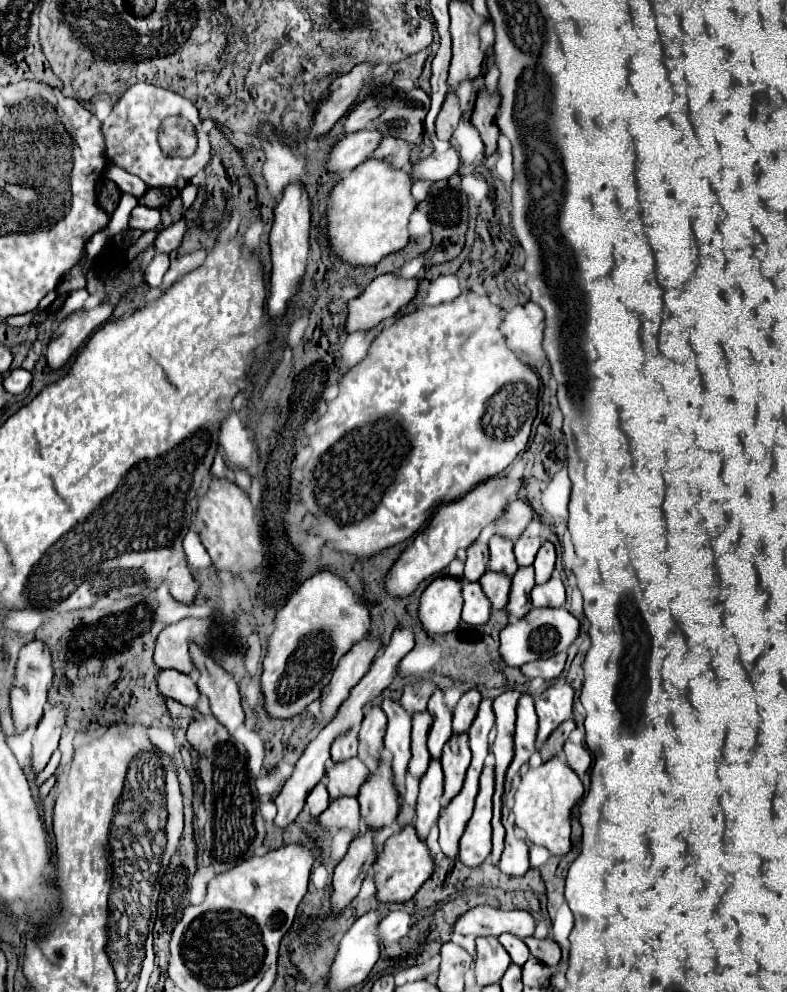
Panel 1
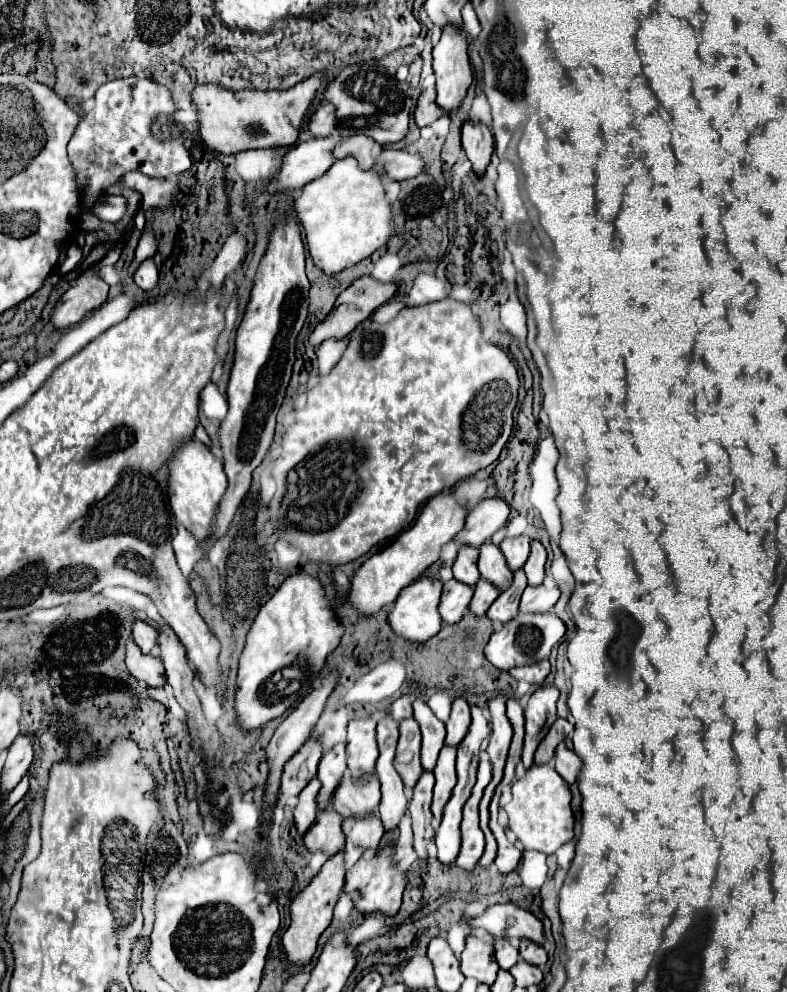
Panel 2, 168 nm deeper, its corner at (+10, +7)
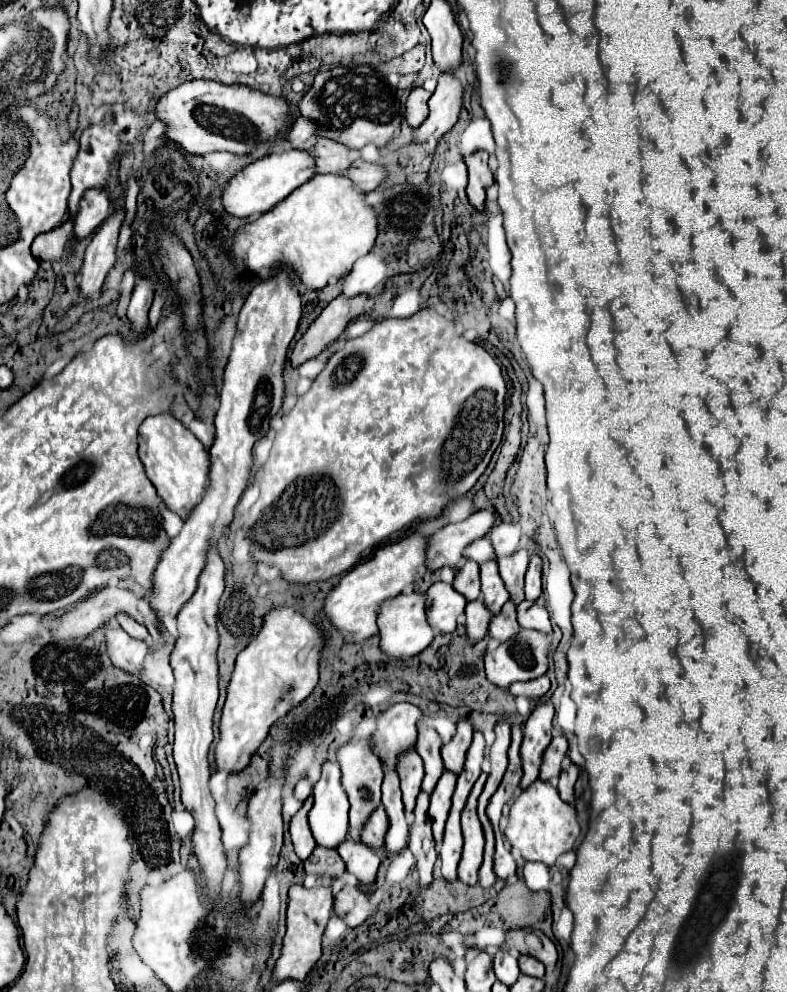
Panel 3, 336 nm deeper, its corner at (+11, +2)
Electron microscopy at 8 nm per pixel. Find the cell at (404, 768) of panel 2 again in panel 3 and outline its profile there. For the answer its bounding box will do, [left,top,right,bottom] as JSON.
[397,750,423,826]

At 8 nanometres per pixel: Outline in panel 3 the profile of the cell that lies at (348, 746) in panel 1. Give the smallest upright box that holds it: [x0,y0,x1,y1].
[309,760,349,850]

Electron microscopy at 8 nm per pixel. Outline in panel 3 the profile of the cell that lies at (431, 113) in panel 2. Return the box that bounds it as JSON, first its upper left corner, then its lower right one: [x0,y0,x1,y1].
[405,88,429,128]

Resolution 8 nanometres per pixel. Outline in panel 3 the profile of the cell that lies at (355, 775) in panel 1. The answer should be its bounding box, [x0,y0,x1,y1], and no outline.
[361,806,389,850]

